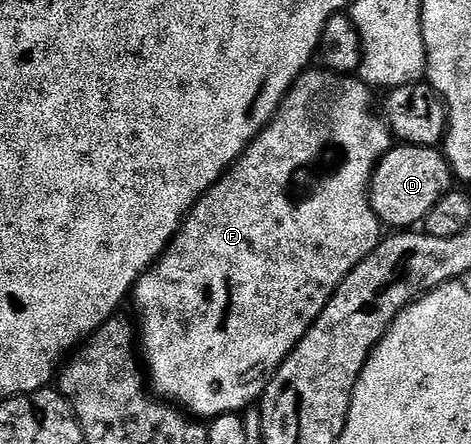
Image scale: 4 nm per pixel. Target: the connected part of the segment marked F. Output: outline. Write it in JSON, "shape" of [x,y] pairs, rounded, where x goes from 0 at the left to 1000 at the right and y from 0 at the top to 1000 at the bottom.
{"shape":[[[665,151],[641,164],[614,198],[614,212],[565,291],[522,331],[516,351],[461,405],[459,417],[420,448],[348,574],[282,644],[278,687],[282,678],[291,694],[287,732],[295,743],[295,795],[312,824],[314,865],[335,896],[382,917],[418,944],[512,930],[544,914],[554,901],[554,887],[571,869],[571,856],[618,800],[643,755],[652,755],[669,718],[677,718],[686,691],[694,691],[728,628],[737,628],[737,619],[745,619],[745,610],[754,610],[754,601],[762,601],[762,592],[771,592],[771,583],[779,583],[779,574],[788,574],[788,565],[796,565],[800,550],[813,541],[809,495],[783,462],[783,408],[792,399],[792,378],[813,347],[834,333],[839,311],[796,252],[792,216],[794,203],[758,169],[703,164],[688,151]]]}

